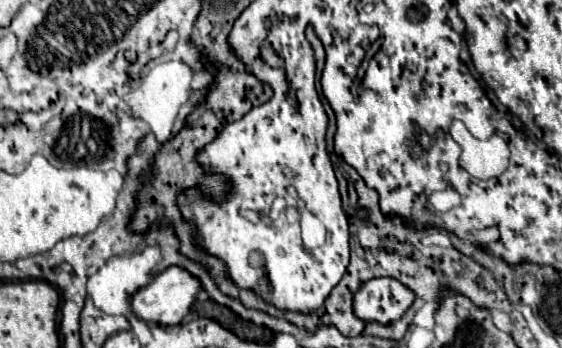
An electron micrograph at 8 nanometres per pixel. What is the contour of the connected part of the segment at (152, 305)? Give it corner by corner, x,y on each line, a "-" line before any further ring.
168,267
166,271
152,277
152,281
144,289
140,289
140,293
132,295
130,307
132,307
132,313
142,321
152,321
164,327
172,327
172,325
178,325
190,313
190,307
198,291
200,291
198,279
194,279
188,271
180,267

